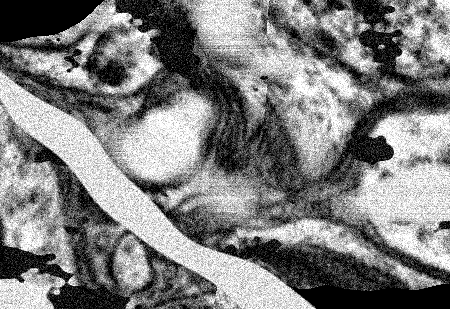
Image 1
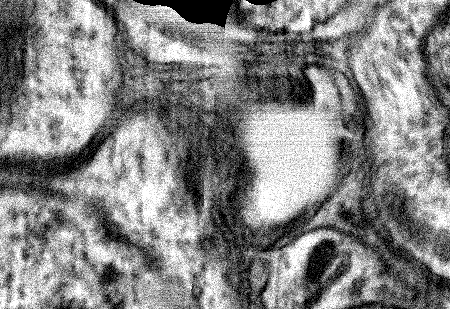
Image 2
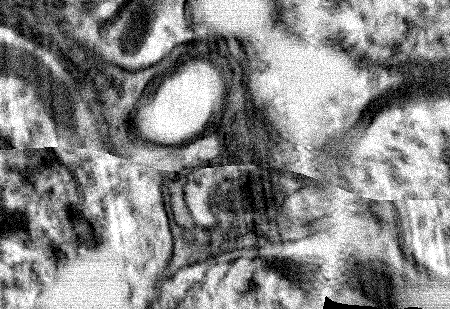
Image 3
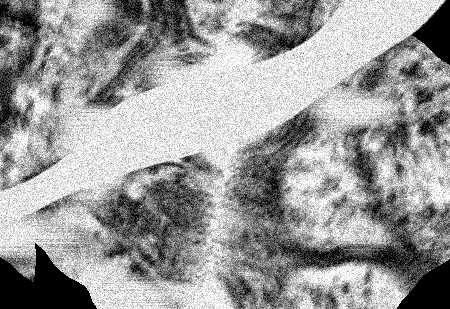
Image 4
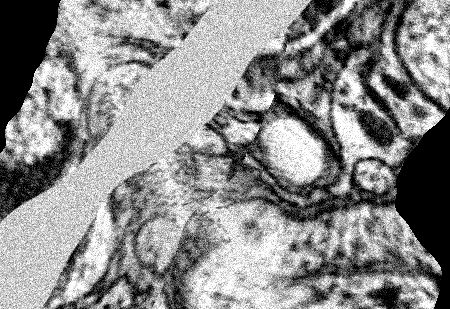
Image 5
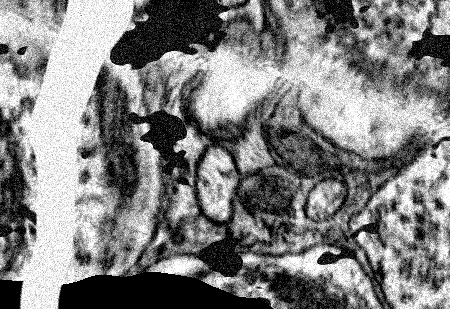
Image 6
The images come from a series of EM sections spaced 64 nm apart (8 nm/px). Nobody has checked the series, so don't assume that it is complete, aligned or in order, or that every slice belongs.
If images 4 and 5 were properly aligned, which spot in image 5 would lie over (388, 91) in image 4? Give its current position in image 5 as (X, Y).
(352, 288)

